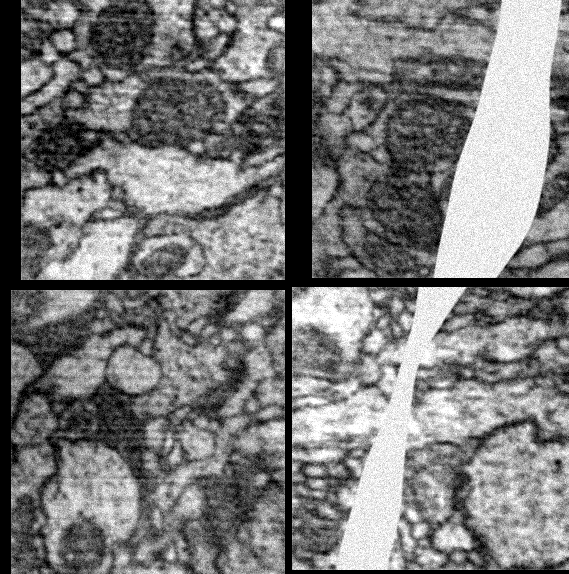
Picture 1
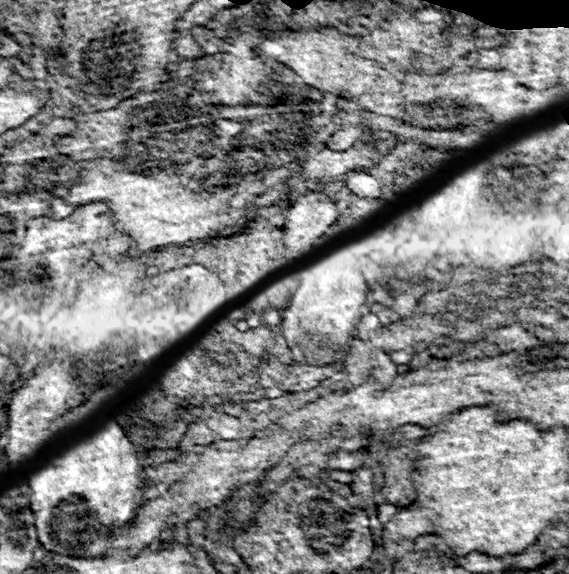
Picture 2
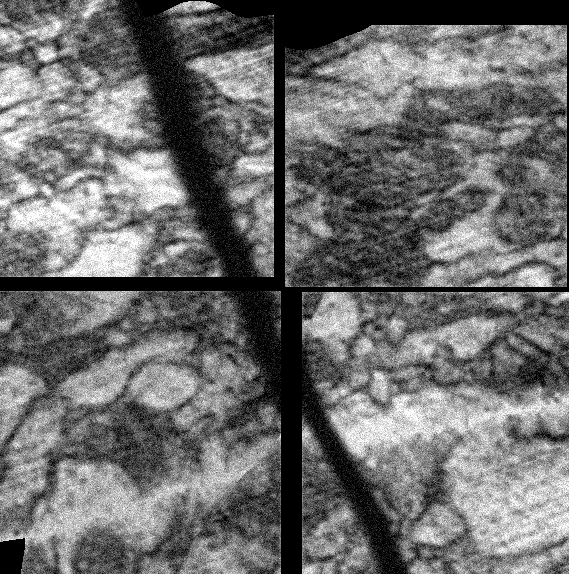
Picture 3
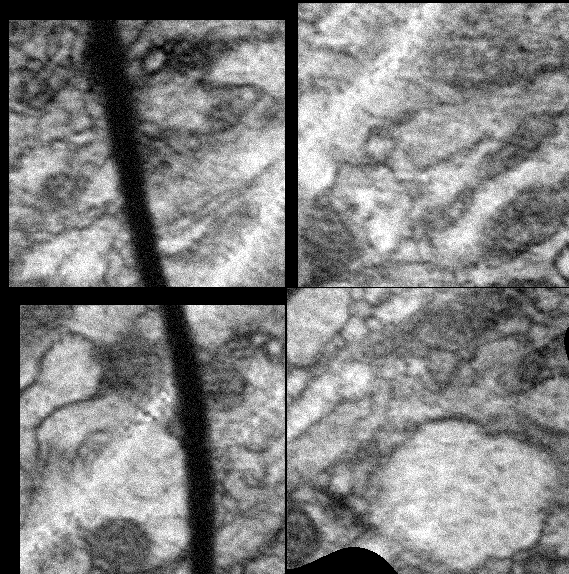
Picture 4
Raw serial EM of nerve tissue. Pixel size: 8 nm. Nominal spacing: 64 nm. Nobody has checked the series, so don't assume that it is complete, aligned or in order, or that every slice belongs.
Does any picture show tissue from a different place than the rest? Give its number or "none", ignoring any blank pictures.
none

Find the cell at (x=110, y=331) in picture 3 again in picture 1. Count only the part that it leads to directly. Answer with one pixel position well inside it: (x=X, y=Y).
(x=104, y=326)

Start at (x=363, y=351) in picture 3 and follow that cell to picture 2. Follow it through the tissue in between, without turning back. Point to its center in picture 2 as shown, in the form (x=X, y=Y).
(x=364, y=328)

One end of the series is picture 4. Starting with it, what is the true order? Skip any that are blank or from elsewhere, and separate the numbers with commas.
4, 2, 1, 3

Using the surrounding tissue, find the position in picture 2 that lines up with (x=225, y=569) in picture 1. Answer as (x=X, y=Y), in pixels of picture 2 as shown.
(x=243, y=553)

